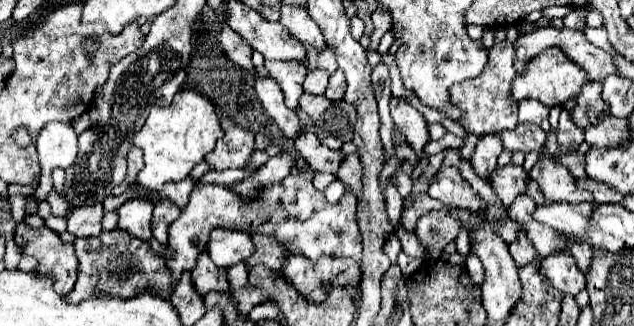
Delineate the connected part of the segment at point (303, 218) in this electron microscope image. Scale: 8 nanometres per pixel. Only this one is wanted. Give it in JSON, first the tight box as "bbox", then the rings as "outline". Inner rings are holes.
{"bbox":[165,173,361,281],"outline":[[[297,173],[297,175],[287,175],[281,183],[273,183],[271,187],[263,187],[259,195],[253,201],[241,199],[231,187],[225,185],[215,185],[215,183],[205,183],[195,189],[189,195],[187,207],[181,211],[181,215],[173,221],[173,227],[169,227],[169,249],[173,251],[171,257],[165,257],[169,273],[177,281],[183,271],[191,271],[195,267],[197,255],[205,249],[207,235],[215,227],[225,227],[225,229],[237,229],[237,231],[251,231],[251,233],[263,233],[273,239],[277,239],[291,255],[303,255],[311,261],[317,261],[321,257],[339,257],[339,259],[353,259],[361,265],[361,233],[357,229],[355,221],[355,207],[357,207],[357,197],[353,193],[345,193],[341,201],[329,203],[321,191],[317,191],[311,183],[313,173]]]}

